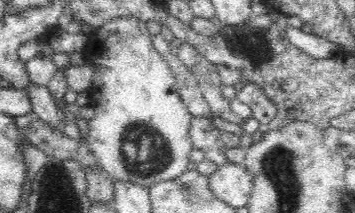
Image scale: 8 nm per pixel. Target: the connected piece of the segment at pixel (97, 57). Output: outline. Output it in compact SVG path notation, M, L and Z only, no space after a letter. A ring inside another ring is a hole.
M132 16L113 18L89 35L89 46L91 48L87 48L85 52L86 64L95 69L89 90L89 104L93 107L95 116L88 122L89 130L86 136L91 159L97 160L112 178L145 187L177 178L189 171L189 154L193 150L189 136L192 117L178 93L173 71L152 45L152 36L148 33L145 23Z

